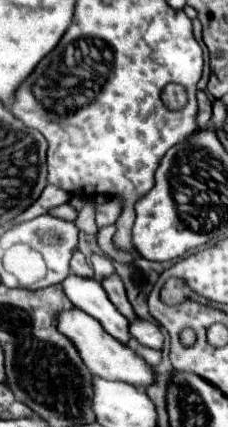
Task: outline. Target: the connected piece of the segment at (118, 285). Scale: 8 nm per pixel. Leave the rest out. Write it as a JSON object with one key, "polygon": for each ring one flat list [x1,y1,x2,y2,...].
{"polygon":[[112,273,110,277,104,277,104,279,100,281,100,285,104,287,104,291,106,291,108,299,114,303,114,307,116,307,124,317,128,317,128,321,136,319,136,315,132,313,132,307,128,305,128,299,126,299,126,293,124,293,124,285,122,285,122,281,120,281,120,277,118,277,116,273]]}

